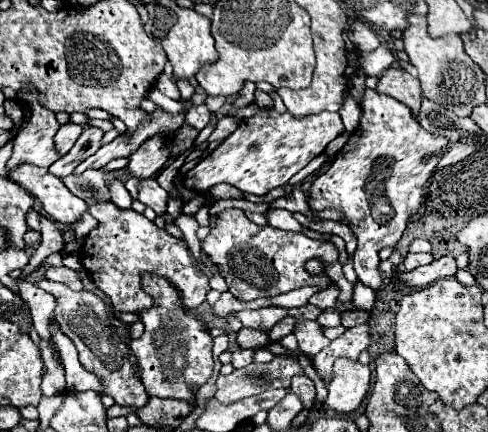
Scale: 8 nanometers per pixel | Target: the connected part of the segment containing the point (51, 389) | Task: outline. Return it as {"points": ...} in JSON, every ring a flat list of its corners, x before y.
{"points":[[47,340,39,342,39,350,41,350,41,360,45,364,45,374,43,374,43,396,55,396,55,394,63,394,65,388,65,372,61,366,59,356,55,354,53,346]]}

